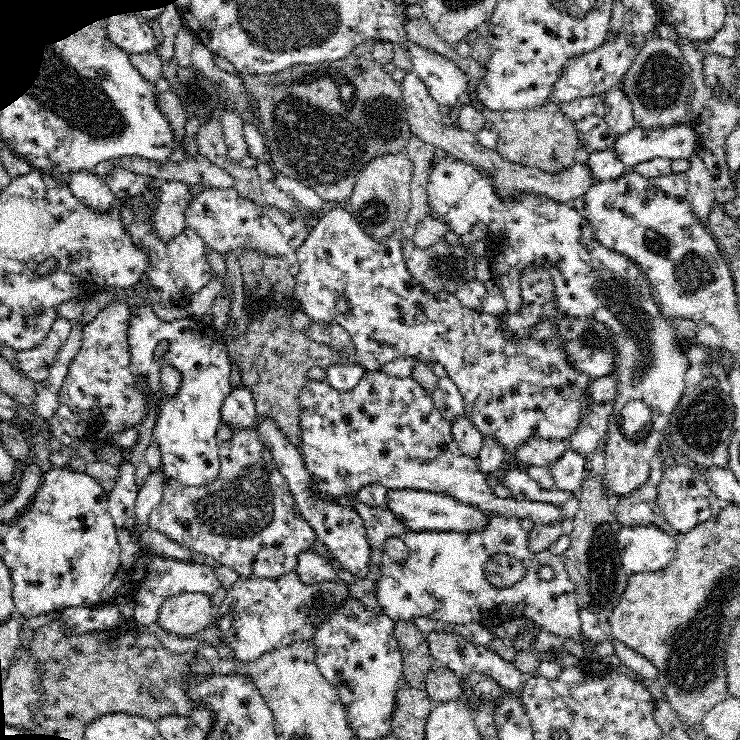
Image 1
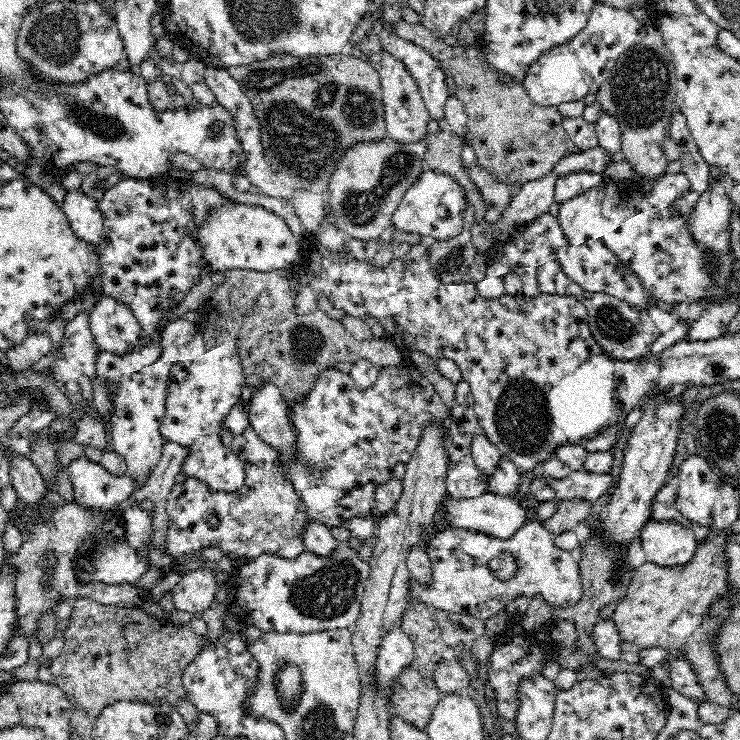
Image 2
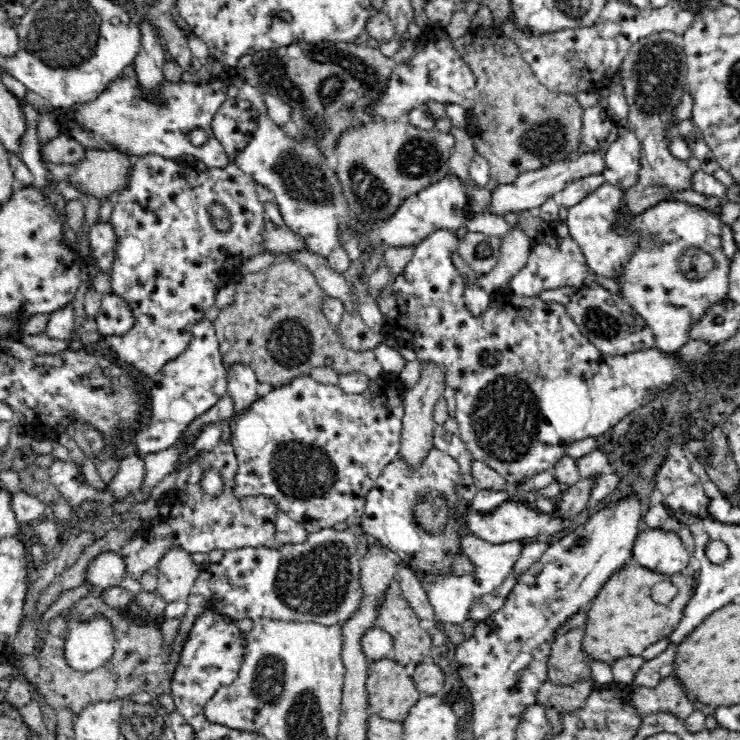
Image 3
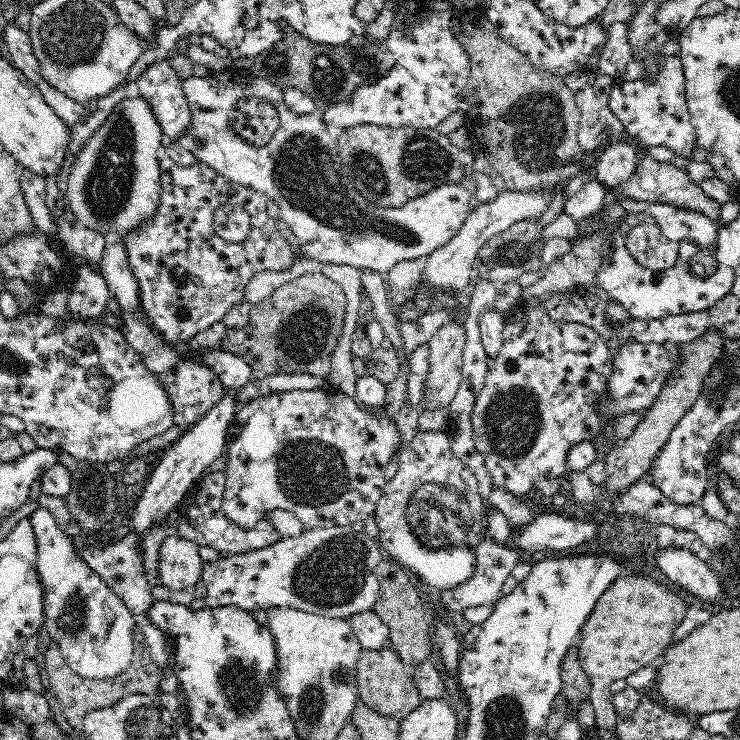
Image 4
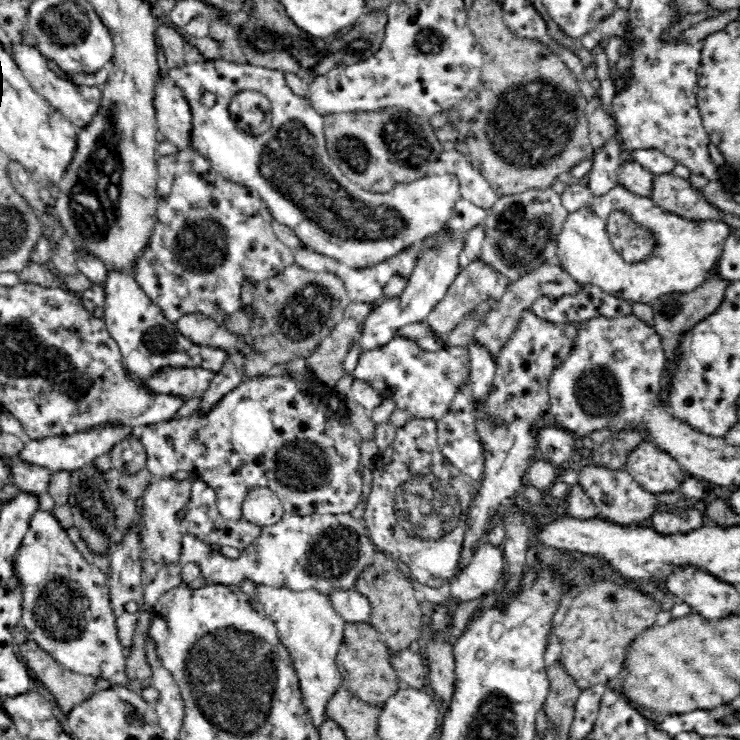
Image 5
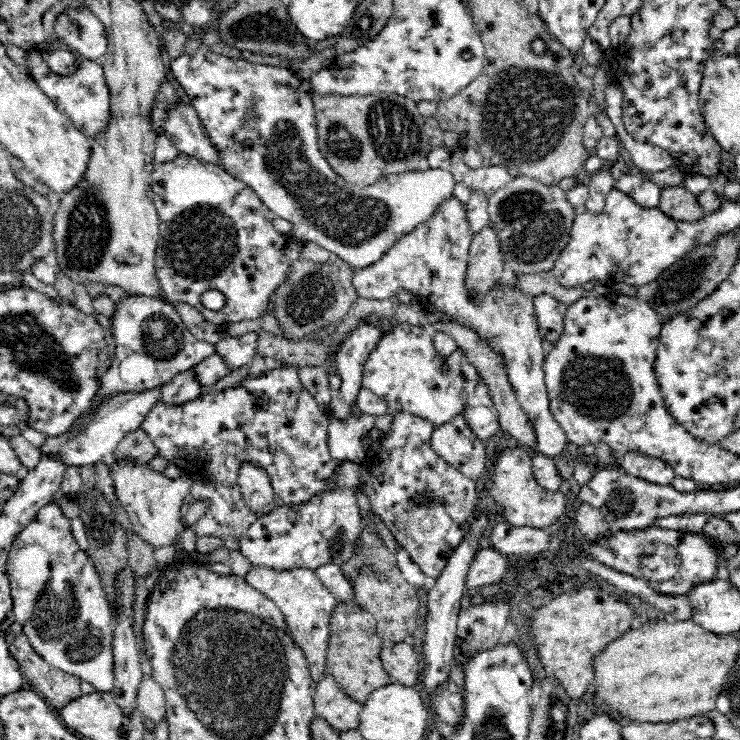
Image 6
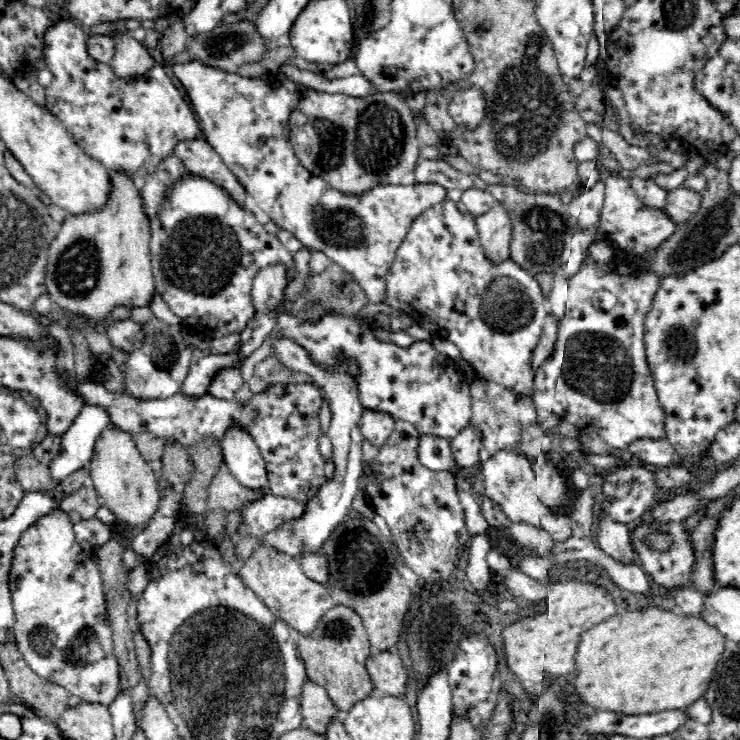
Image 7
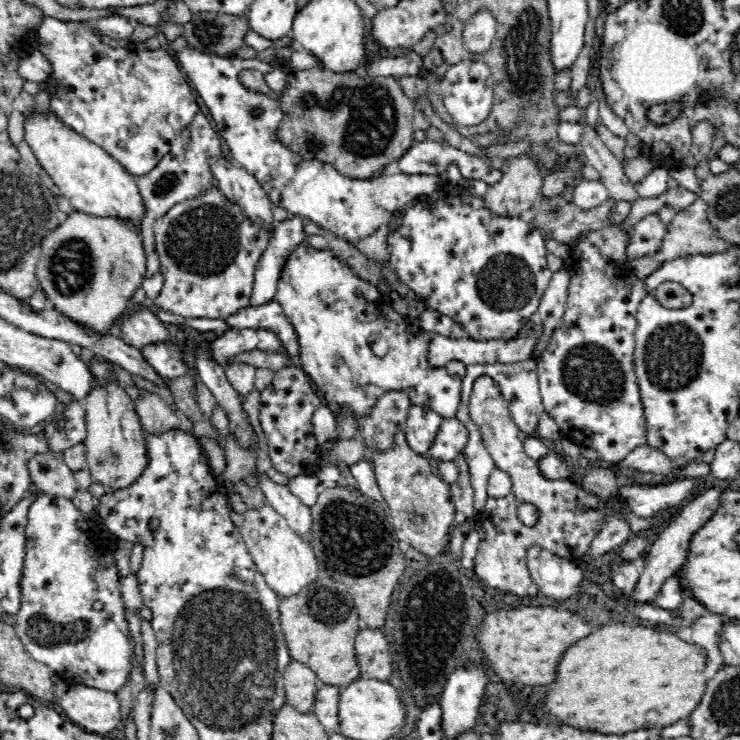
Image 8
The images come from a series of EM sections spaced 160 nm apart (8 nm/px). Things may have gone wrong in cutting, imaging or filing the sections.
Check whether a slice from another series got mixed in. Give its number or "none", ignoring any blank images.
none

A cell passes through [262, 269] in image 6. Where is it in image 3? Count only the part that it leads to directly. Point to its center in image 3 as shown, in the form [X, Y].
[170, 261]

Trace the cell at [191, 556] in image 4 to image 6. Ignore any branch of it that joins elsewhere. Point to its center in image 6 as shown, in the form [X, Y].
[154, 502]

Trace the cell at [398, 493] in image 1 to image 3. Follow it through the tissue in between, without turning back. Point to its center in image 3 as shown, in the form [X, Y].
[510, 522]

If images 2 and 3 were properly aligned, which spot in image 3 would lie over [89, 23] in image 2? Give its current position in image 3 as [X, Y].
[104, 18]

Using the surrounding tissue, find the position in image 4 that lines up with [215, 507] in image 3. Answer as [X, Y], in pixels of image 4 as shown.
[224, 513]

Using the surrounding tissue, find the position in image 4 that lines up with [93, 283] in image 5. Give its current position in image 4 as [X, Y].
[102, 289]

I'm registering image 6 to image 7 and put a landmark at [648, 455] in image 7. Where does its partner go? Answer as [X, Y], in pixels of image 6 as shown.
[647, 469]

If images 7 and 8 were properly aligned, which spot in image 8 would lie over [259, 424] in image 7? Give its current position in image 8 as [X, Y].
[260, 410]

